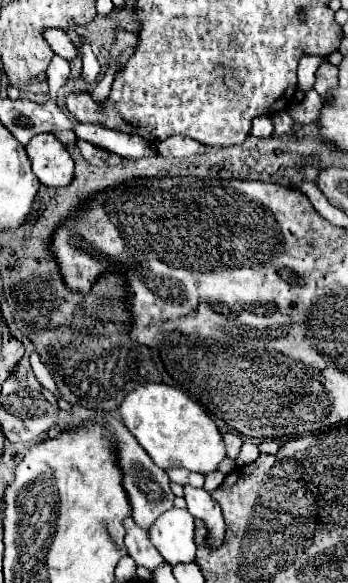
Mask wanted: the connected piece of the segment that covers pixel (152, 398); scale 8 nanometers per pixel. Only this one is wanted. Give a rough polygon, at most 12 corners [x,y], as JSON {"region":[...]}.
{"region":[[140,385],[120,417],[162,469],[226,459],[216,423],[184,391]]}

